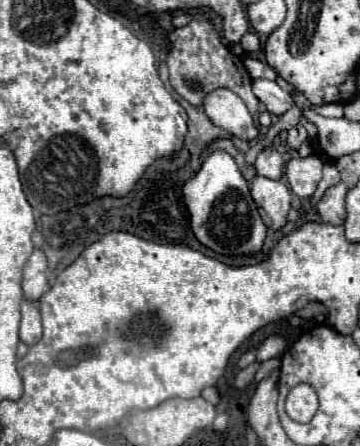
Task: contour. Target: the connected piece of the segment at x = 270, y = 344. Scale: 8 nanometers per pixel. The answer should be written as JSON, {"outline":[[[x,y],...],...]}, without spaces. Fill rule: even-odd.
{"outline":[[[271,335],[271,337],[267,337],[265,341],[263,341],[263,345],[259,347],[259,351],[257,351],[257,361],[267,361],[267,359],[271,359],[271,357],[277,357],[279,353],[283,353],[285,349],[287,349],[287,341],[283,339],[283,337],[279,337],[279,335]]]}

